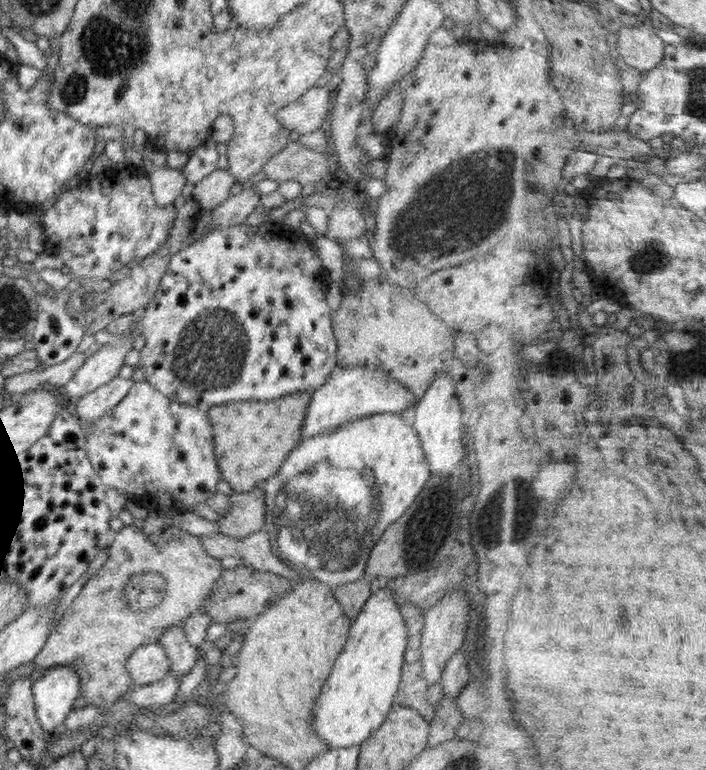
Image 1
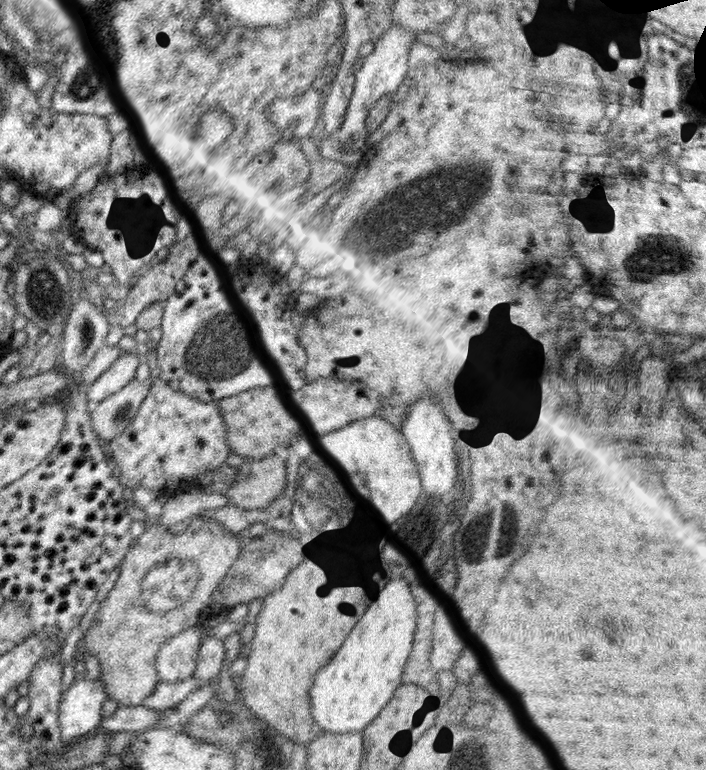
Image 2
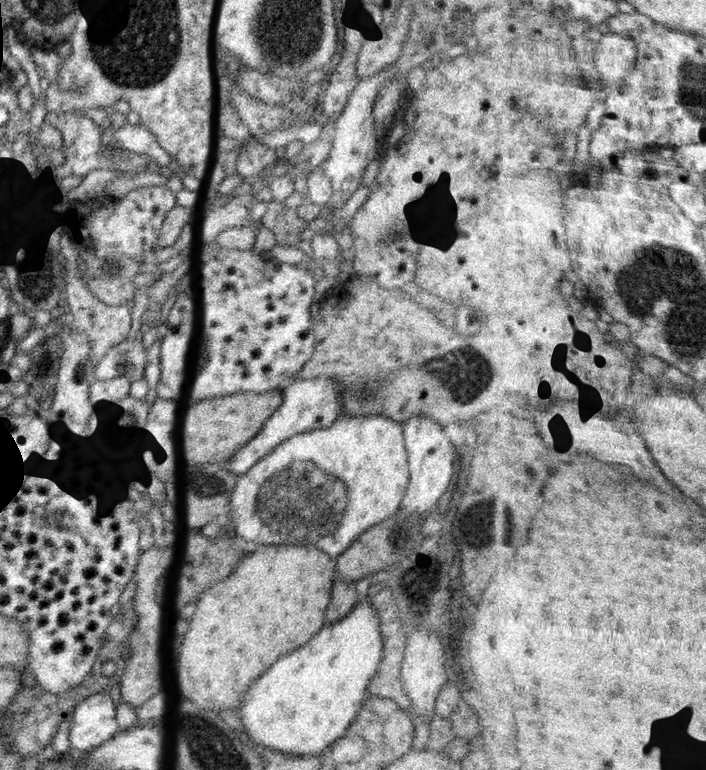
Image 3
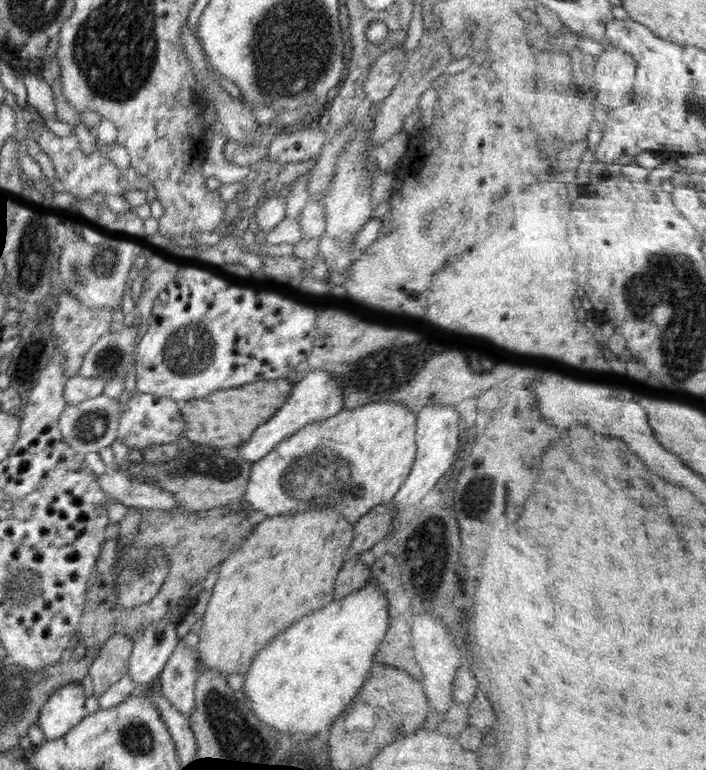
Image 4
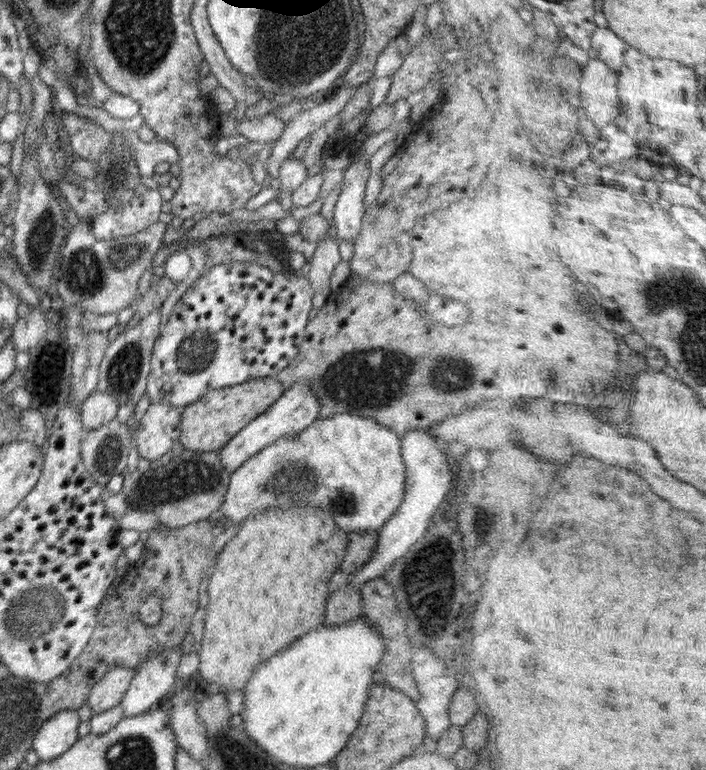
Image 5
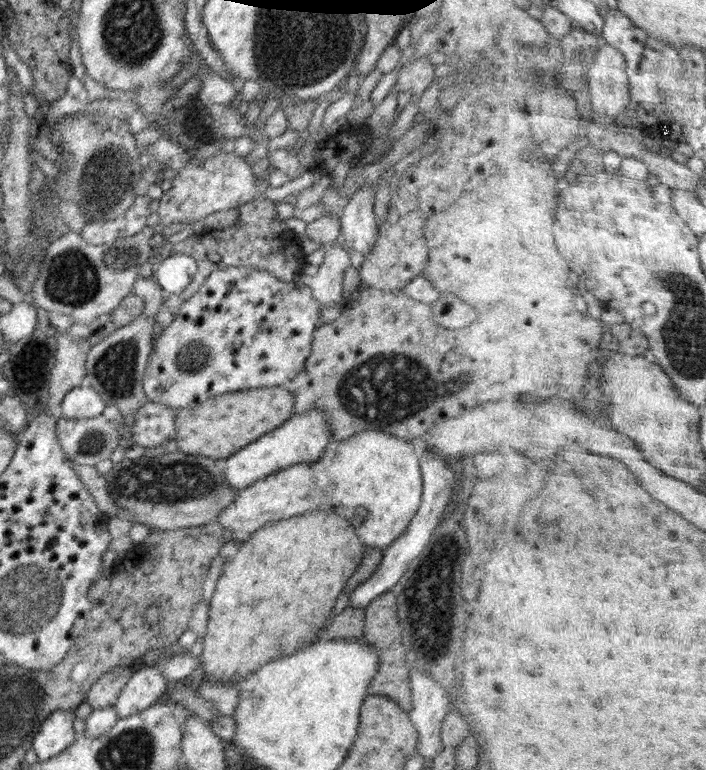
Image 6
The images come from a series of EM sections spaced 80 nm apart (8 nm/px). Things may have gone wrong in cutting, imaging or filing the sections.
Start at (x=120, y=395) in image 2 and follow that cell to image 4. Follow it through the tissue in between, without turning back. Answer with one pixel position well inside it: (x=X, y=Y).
(x=91, y=425)

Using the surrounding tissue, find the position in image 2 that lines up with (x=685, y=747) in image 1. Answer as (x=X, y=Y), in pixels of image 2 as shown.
(x=675, y=744)

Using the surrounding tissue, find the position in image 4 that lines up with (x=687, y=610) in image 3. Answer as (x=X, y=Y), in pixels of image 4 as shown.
(x=693, y=605)

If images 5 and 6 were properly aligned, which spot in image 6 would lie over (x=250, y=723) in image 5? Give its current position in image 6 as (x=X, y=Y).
(x=253, y=727)

